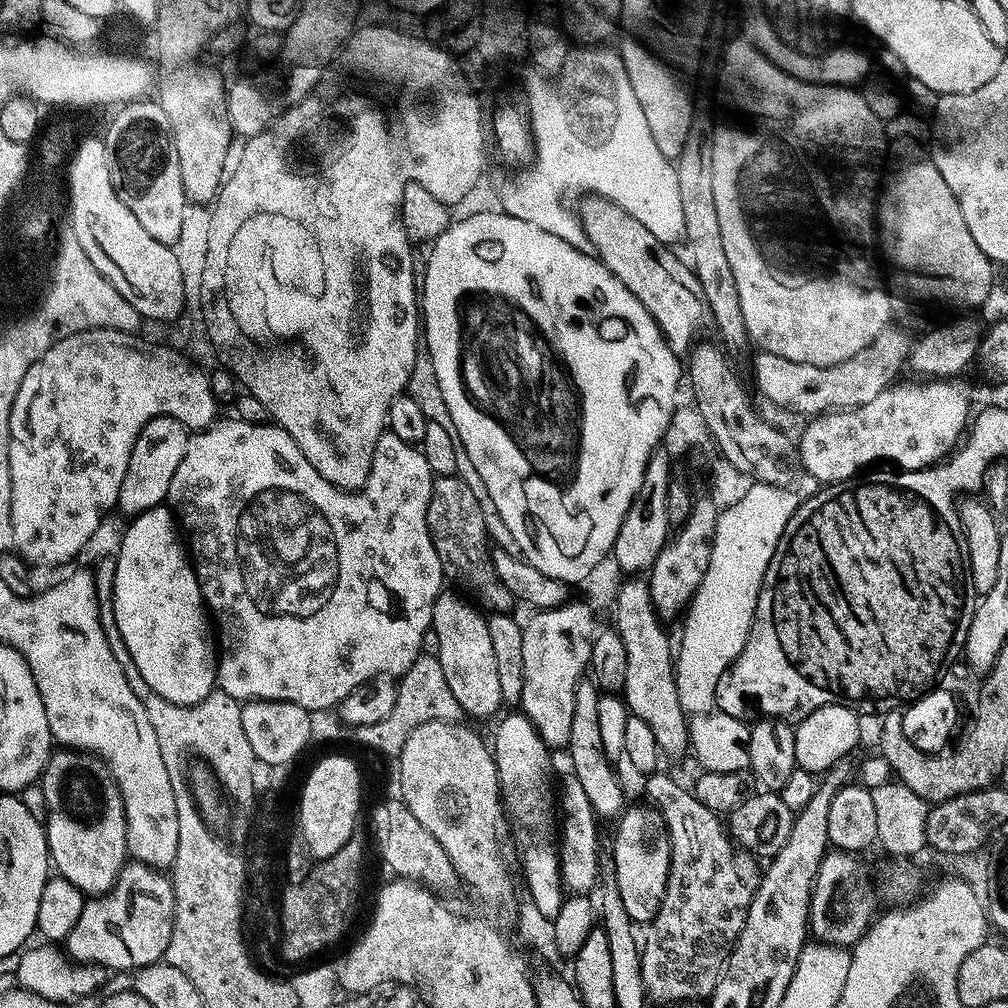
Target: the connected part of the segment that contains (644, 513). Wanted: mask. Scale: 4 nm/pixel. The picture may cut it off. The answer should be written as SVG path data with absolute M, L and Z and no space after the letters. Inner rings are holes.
M664 454L657 455L648 463L648 469L642 482L642 490L636 495L636 501L628 511L626 522L616 539L614 560L620 563L620 568L628 574L647 573L658 562L662 550L670 539L668 523L668 491L674 474L670 460Z

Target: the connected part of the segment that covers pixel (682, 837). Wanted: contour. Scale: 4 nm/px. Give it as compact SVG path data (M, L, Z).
M656 772L645 782L647 800L658 809L668 827L671 842L671 872L667 880L662 909L647 929L648 938L641 949L640 965L645 995L652 1001L670 1006L694 1000L711 999L724 972L738 937L745 928L748 910L763 880L761 863L733 842L725 823L715 812L698 802L695 793L680 786L674 779Z

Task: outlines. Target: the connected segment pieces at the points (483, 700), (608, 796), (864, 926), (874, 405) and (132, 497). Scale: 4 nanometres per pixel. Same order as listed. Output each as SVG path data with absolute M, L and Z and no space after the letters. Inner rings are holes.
M442 594L434 606L432 632L440 647L438 657L446 680L457 698L465 717L477 716L484 720L505 707L501 679L498 678L498 661L494 656L494 645L485 613L479 607L467 604L465 597Z
M581 681L575 692L574 723L568 743L568 754L572 758L572 770L578 779L578 786L593 813L597 817L614 820L623 815L626 803L624 804L624 790L613 772L615 769L604 752L599 721L601 697L599 687L593 681Z
M837 850L824 857L822 866L818 870L816 885L812 888L812 919L810 921L811 935L819 943L832 944L836 948L851 949L859 944L863 936L868 935L869 928L872 927L877 919L876 896L878 900L878 892L877 889L875 892L874 889L866 884L865 878L868 872L864 869L864 864L860 860L863 859Z
M929 379L927 382L916 383L920 384L897 383L878 394L874 402L866 402L866 406L847 408L845 412L830 412L826 416L815 417L809 423L812 425L805 430L804 437L799 437L798 440L803 471L813 476L820 486L831 486L859 477L865 470L873 467L871 464L875 460L893 460L896 463L893 465L899 466L905 472L920 472L924 468L931 468L947 461L957 451L958 445L969 431L970 421L974 416L972 404L968 401L963 386L956 384L960 382Z
M159 416L157 420L151 420L144 427L134 446L134 454L130 458L130 470L126 470L126 482L122 482L119 511L124 511L128 518L135 518L161 507L167 501L170 494L170 482L174 482L174 474L178 474L178 466L182 466L182 458L186 458L189 439L190 433L182 426L182 422L169 416Z

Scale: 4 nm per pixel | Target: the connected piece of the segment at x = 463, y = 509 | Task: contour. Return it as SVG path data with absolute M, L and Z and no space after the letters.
M442 476L433 483L428 525L434 550L438 550L445 577L451 583L453 580L454 583L461 584L465 593L473 592L480 599L479 607L489 613L508 614L513 611L512 607L517 607L516 597L510 594L510 590L506 590L498 576L496 564L492 561L493 549L490 547L485 519L482 518L478 500L459 476Z

